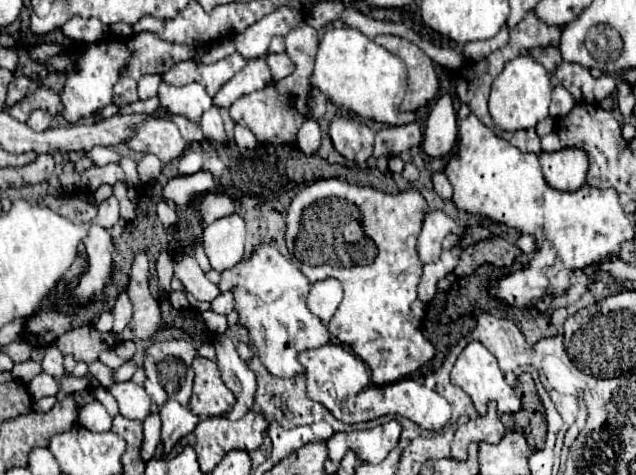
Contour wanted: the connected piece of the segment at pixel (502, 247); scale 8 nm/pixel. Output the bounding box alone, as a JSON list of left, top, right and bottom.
[453,236,521,278]

